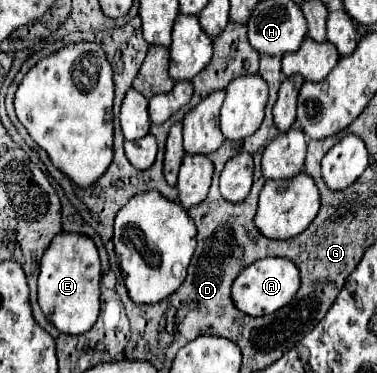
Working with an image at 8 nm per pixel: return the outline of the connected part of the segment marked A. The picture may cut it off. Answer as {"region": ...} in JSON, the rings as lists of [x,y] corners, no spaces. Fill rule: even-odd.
{"region":[[[263,258],[243,268],[243,272],[239,272],[239,276],[233,280],[233,286],[231,286],[231,298],[235,308],[239,308],[241,312],[249,316],[265,316],[289,304],[291,298],[297,294],[297,290],[299,290],[299,270],[291,260]]]}

